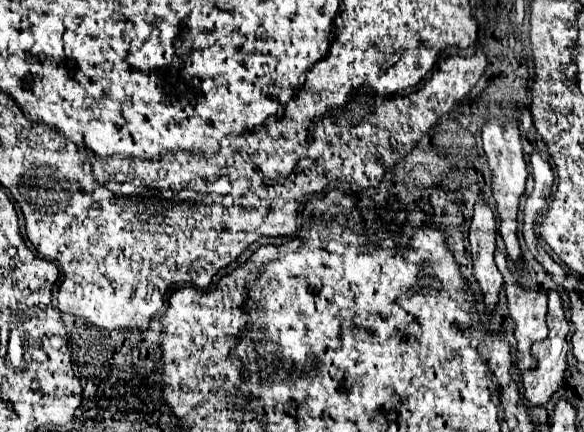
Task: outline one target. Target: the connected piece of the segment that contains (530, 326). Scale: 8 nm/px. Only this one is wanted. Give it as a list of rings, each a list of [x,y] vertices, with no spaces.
[[[496,253],[496,265],[500,269],[500,273],[504,275],[504,289],[506,289],[506,297],[508,297],[508,311],[510,317],[514,319],[514,337],[516,337],[516,367],[520,373],[530,371],[532,367],[536,367],[536,359],[530,353],[530,347],[534,341],[546,339],[548,335],[548,327],[546,327],[546,293],[544,291],[524,291],[514,275],[508,271],[506,267],[506,257],[502,253]]]

